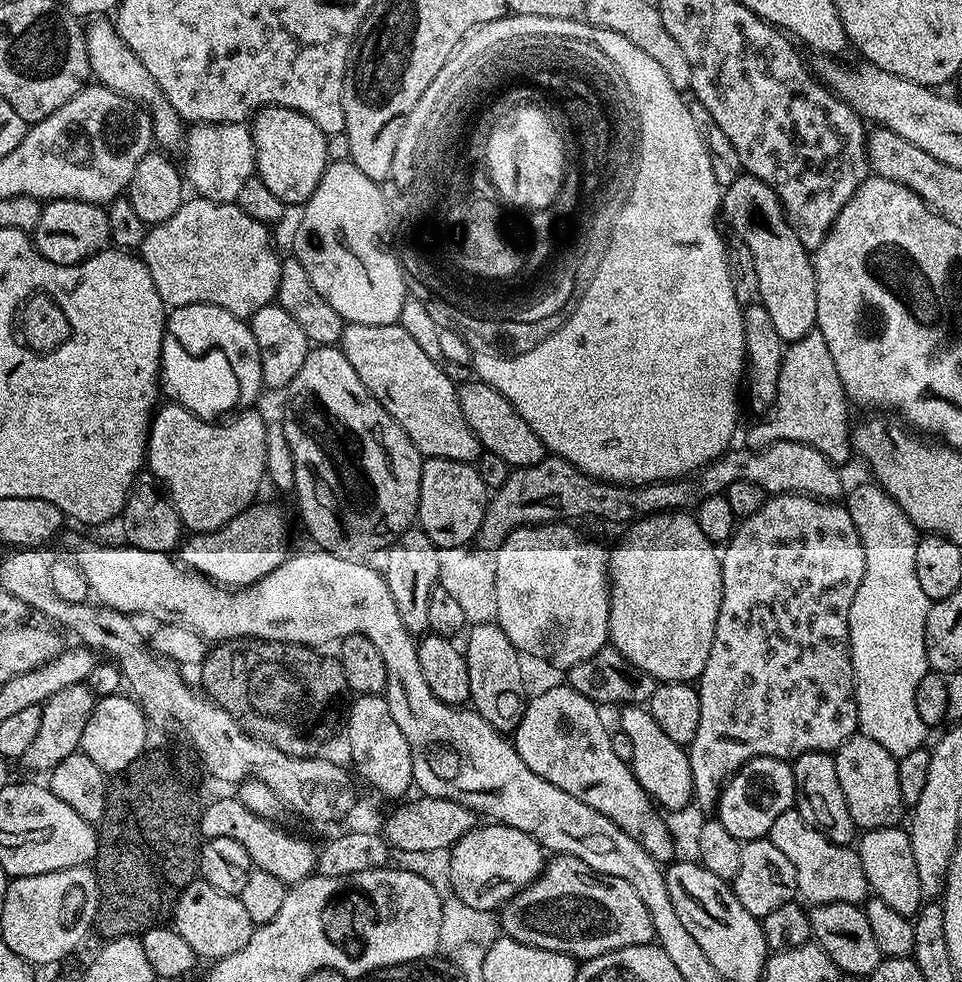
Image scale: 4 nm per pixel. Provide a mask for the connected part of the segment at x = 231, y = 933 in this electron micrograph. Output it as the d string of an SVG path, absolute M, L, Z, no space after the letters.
M197 878L182 890L176 907L172 909L170 917L178 934L186 938L190 950L194 950L197 958L215 962L226 958L230 954L238 954L246 942L250 942L250 934L254 927L250 914L246 914L239 896L231 896L222 890L214 890L210 882Z

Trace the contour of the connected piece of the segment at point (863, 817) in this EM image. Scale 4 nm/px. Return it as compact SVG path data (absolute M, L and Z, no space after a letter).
M857 734L851 736L842 747L835 749L836 769L838 770L838 783L842 786L842 794L846 794L846 810L850 810L850 818L854 818L857 829L867 830L869 828L895 828L901 823L900 819L905 819L906 805L902 802L902 790L892 792L892 802L886 808L884 804L878 802L874 804L874 792L876 782L886 782L884 776L882 780L874 780L874 774L888 774L888 772L898 772L898 763L890 766L890 753L878 742L874 742L869 736Z

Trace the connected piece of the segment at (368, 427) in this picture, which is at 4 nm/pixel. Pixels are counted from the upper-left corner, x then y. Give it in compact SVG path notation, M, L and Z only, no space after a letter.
M316 346L309 350L306 354L306 362L302 362L298 374L294 374L294 378L288 384L286 395L288 397L284 400L282 419L286 430L286 442L290 442L290 454L294 454L294 482L296 483L294 495L296 495L296 504L300 507L300 516L304 519L304 524L308 527L313 542L316 543L313 545L317 549L333 552L336 556L352 558L367 557L367 552L383 553L407 528L413 527L414 521L417 519L420 507L422 466L424 465L420 451L416 449L414 442L410 442L410 438L402 430L402 426L398 426L398 422L394 422L394 418L384 409L382 402L378 402L378 398L373 392L366 390L362 378L358 378L354 366L350 366L350 362L346 362L346 354L340 351L339 347Z

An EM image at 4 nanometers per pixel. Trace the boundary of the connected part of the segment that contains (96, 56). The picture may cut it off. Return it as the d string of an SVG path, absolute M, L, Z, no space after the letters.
M96 18L87 25L84 33L86 54L88 55L88 67L95 83L103 84L105 88L114 90L120 96L139 102L152 117L152 138L157 149L165 153L173 154L181 151L186 135L185 121L180 119L176 108L170 106L166 94L154 82L150 70L142 66L138 54L126 46L126 42L118 34L115 23L108 18Z

